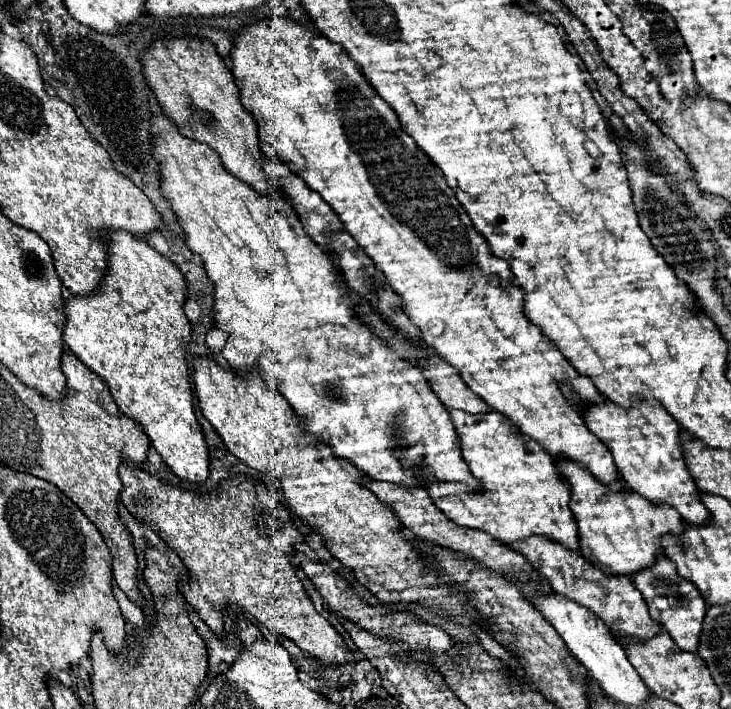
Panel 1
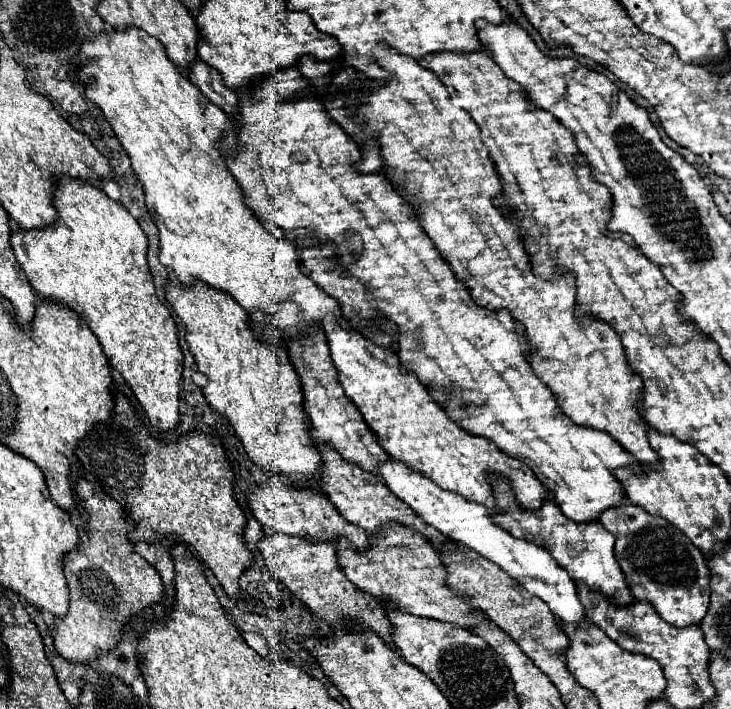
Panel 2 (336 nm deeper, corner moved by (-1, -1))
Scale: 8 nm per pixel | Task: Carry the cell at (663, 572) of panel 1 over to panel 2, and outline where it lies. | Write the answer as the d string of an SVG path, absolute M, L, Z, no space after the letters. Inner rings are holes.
M624 501L616 509L606 509L606 513L602 513L600 523L616 537L614 553L626 575L626 583L630 585L632 597L638 601L648 601L664 621L668 621L670 625L678 629L700 625L710 603L710 569L700 549L692 545L690 539L682 531L678 531L674 525L670 525L666 519L654 517L646 513L644 509L630 505L630 501Z

